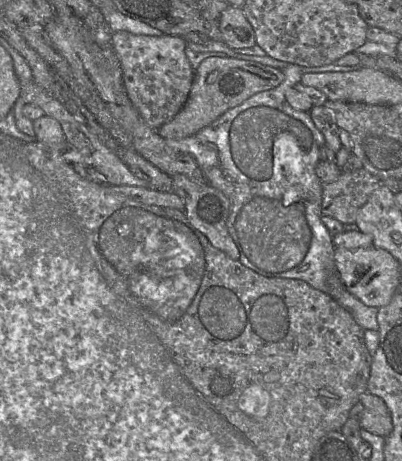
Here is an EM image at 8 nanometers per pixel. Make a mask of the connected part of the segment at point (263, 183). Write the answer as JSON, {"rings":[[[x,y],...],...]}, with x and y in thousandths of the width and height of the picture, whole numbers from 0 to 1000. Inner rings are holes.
{"rings":[[[525,85],[510,95],[488,95],[473,89],[463,100],[493,115],[542,111],[565,124],[632,132],[692,148],[709,167],[689,189],[644,200],[602,226],[570,236],[485,293],[455,302],[410,302],[430,323],[478,336],[502,369],[512,395],[555,416],[570,432],[572,456],[565,495],[595,542],[597,570],[657,601],[754,607],[779,625],[826,644],[873,681],[881,696],[903,716],[940,716],[938,679],[943,668],[903,659],[863,631],[853,614],[846,625],[823,625],[813,618],[816,601],[826,592],[836,592],[833,536],[826,512],[799,479],[803,401],[786,377],[786,360],[799,349],[796,328],[811,308],[801,289],[779,267],[769,243],[729,236],[709,213],[711,197],[749,178],[756,161],[868,156],[896,143],[841,143],[833,139],[796,145],[746,143],[687,130],[667,119],[627,121],[587,115],[552,89]]]}

